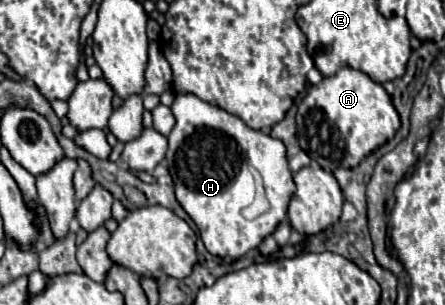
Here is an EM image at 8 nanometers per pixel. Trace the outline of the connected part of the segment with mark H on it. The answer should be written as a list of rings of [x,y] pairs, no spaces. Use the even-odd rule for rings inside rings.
[[[179,94],[171,110],[177,124],[169,134],[169,150],[181,150],[179,158],[175,154],[169,156],[169,174],[175,182],[177,202],[199,228],[201,240],[211,254],[235,260],[243,258],[287,218],[287,204],[295,192],[295,182],[287,164],[285,146],[281,140],[249,128],[241,118],[193,94]],[[247,166],[253,166],[261,174],[269,200],[269,210],[253,220],[241,214],[247,196],[243,194],[241,198],[233,192]]]

